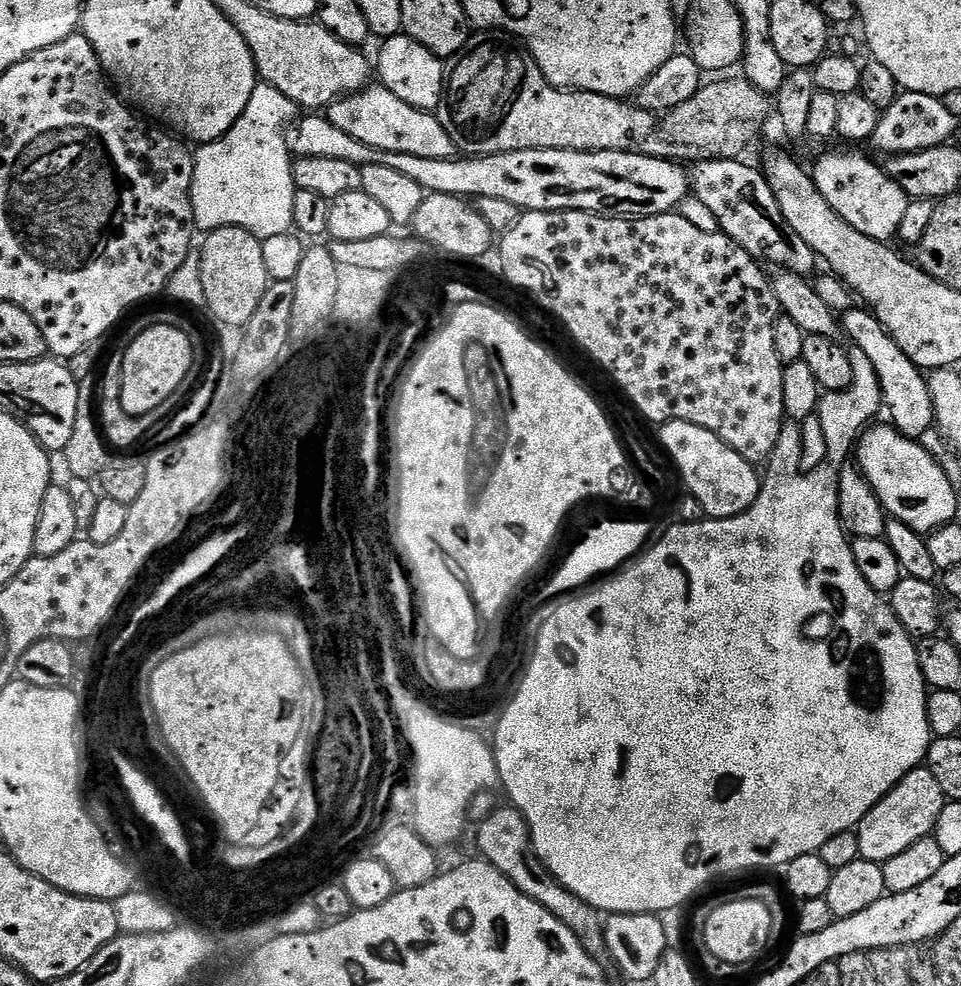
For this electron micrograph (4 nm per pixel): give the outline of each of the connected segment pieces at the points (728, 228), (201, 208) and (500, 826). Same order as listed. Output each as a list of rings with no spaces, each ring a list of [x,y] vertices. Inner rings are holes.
[[[739,159],[695,161],[696,164],[688,172],[693,195],[713,211],[720,231],[742,246],[742,250],[757,258],[765,256],[768,260],[777,260],[780,263],[777,265],[783,266],[787,271],[805,278],[811,277],[817,271],[816,252],[806,246],[806,242],[791,229],[790,222],[783,217],[763,171],[744,162]]]
[[[263,82],[257,83],[242,118],[230,126],[222,138],[199,145],[194,152],[194,178],[192,179],[192,213],[194,225],[207,234],[219,228],[241,228],[258,239],[291,233],[294,228],[294,198],[297,191],[292,173],[294,153],[290,147],[289,132],[298,119],[298,106],[282,90]]]
[[[511,806],[494,809],[481,822],[480,829],[476,832],[476,844],[480,847],[479,855],[483,859],[493,864],[502,874],[506,874],[506,878],[510,878],[510,882],[514,882],[514,886],[519,892],[534,898],[534,902],[538,902],[546,910],[550,910],[550,914],[564,923],[589,953],[595,956],[605,953],[601,915],[595,908],[582,902],[582,898],[578,898],[570,890],[566,890],[556,881],[554,874],[550,874],[550,870],[546,870],[546,866],[536,856],[526,818],[518,809]]]

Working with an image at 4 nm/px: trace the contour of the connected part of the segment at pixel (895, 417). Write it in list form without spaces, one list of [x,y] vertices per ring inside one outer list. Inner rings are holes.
[[[853,306],[843,313],[842,332],[851,343],[862,348],[863,353],[873,360],[877,370],[878,382],[881,384],[883,407],[888,412],[887,419],[891,427],[902,433],[906,438],[919,440],[922,434],[933,431],[934,428],[934,402],[930,398],[928,381],[925,373],[896,344],[885,343],[881,352],[876,352],[876,336],[885,335],[884,327],[880,325],[880,319],[872,315],[871,311],[864,306]],[[860,307],[860,308],[859,308]],[[892,419],[892,420],[891,420]]]

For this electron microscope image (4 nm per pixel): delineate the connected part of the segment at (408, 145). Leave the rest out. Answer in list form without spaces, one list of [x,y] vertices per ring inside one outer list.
[[[379,82],[352,96],[341,96],[328,105],[326,115],[330,122],[334,122],[334,126],[338,126],[338,130],[350,134],[350,138],[358,138],[358,142],[366,142],[366,146],[374,146],[374,150],[447,160],[453,159],[458,152],[450,134],[446,134],[446,126],[442,126],[439,115],[406,106],[402,98],[390,94],[390,90],[386,90]]]

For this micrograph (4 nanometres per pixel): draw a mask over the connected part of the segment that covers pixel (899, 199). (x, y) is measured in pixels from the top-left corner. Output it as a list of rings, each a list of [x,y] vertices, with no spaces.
[[[828,152],[817,162],[816,168],[811,169],[811,173],[822,198],[826,198],[826,202],[830,202],[834,211],[850,222],[858,234],[885,242],[897,235],[909,201],[879,163],[875,164],[860,152]]]

